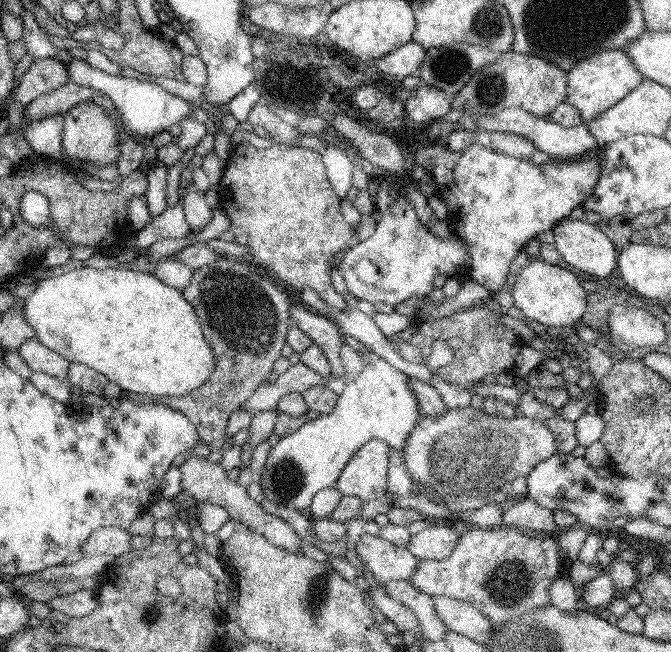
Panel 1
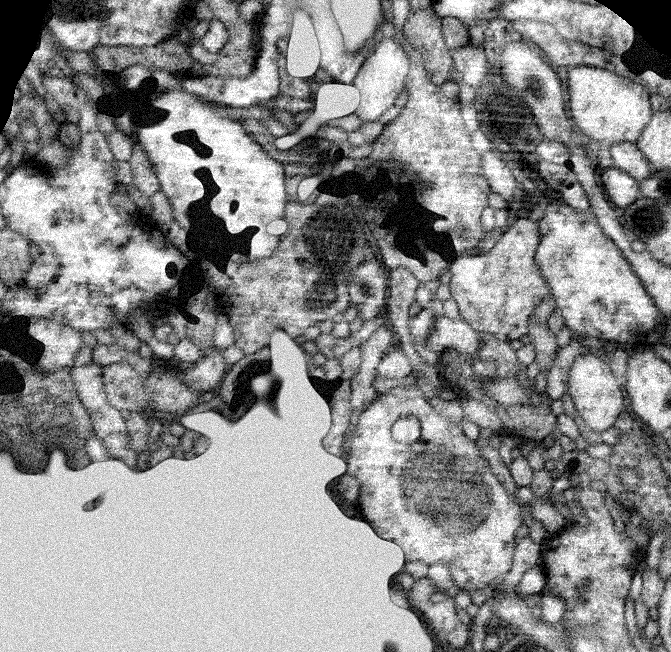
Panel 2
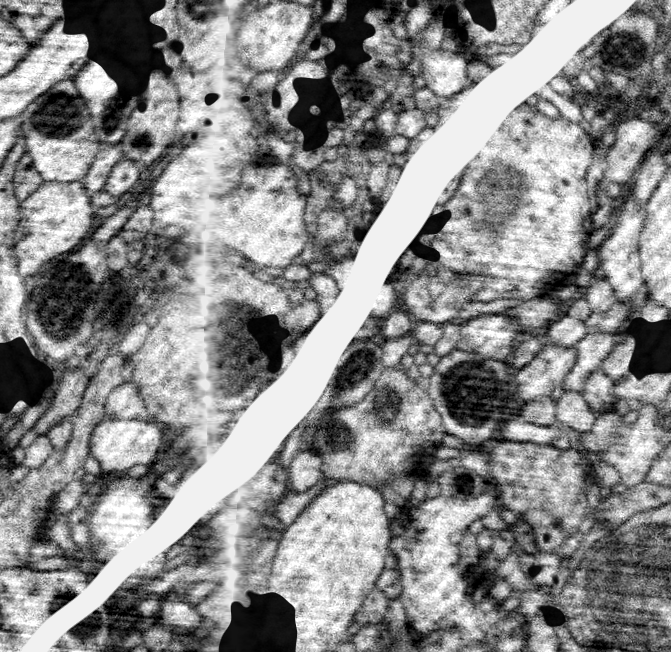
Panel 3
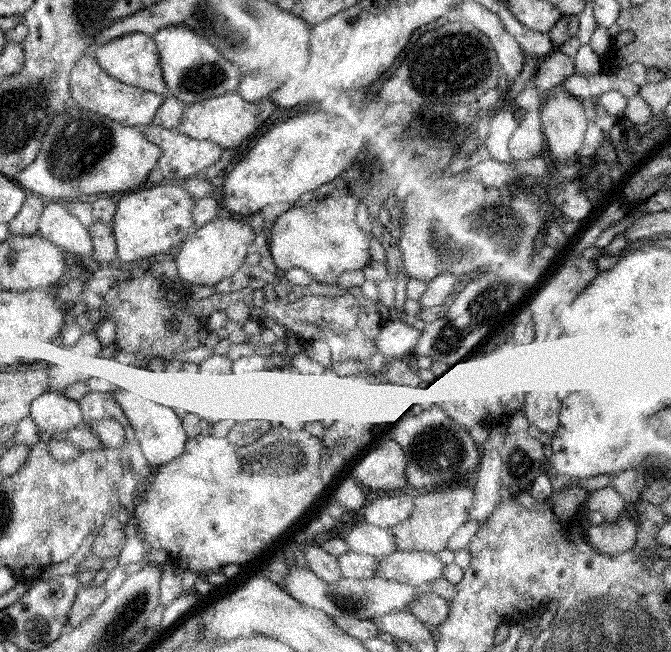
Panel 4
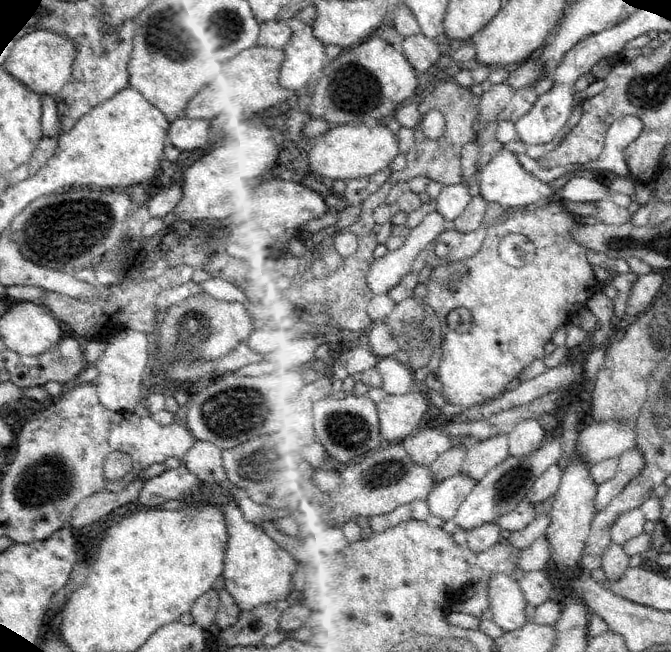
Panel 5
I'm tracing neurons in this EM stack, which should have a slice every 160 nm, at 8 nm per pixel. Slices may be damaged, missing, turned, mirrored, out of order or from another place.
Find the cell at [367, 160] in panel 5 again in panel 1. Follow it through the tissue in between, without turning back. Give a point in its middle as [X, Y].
[553, 297]

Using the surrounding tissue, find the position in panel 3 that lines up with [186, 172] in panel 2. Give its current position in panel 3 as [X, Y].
[337, 571]

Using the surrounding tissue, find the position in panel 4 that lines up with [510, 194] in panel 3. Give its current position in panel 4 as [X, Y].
[249, 484]

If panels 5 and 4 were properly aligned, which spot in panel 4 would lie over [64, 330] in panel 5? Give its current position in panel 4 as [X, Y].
[545, 131]

